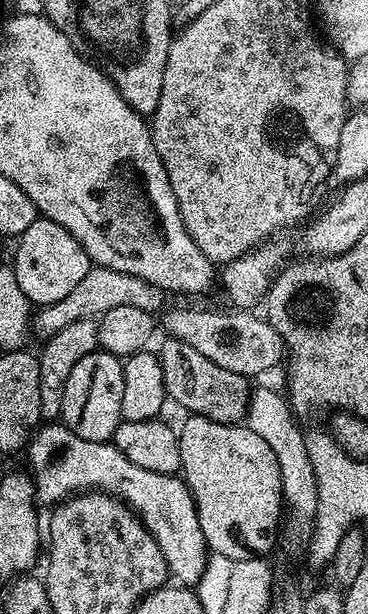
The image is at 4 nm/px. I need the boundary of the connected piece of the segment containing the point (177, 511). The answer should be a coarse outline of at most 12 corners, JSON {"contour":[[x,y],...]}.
{"contour":[[41,425],[26,447],[41,503],[127,502],[179,585],[210,551],[180,474]]}

